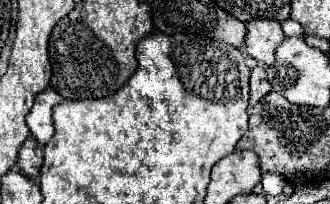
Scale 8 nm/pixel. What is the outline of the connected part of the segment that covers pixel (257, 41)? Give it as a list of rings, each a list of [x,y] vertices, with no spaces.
[[[254,19],[246,23],[246,51],[264,65],[274,65],[274,53],[284,41],[284,31],[274,19]]]

